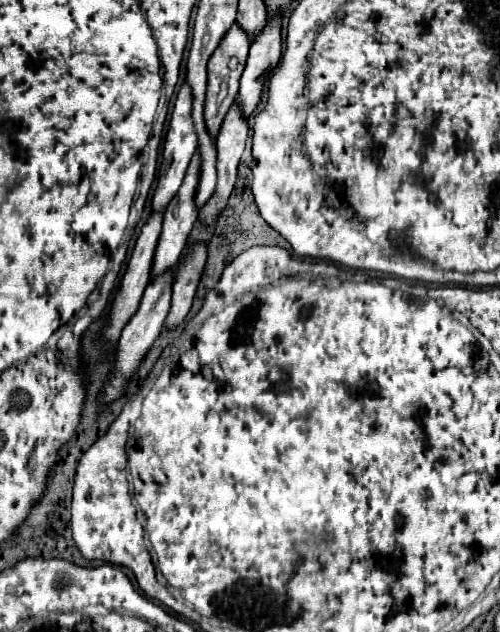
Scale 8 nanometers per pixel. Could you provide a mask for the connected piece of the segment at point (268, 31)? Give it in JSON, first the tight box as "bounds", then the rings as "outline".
{"bounds":[237,16,281,120],"outline":[[[275,16],[269,18],[263,32],[259,34],[259,38],[255,38],[255,42],[249,48],[247,66],[241,76],[241,88],[237,94],[237,104],[241,108],[243,118],[247,120],[261,100],[261,92],[267,76],[279,64],[279,58],[281,58],[279,30],[281,30],[281,20],[275,20]]]}

